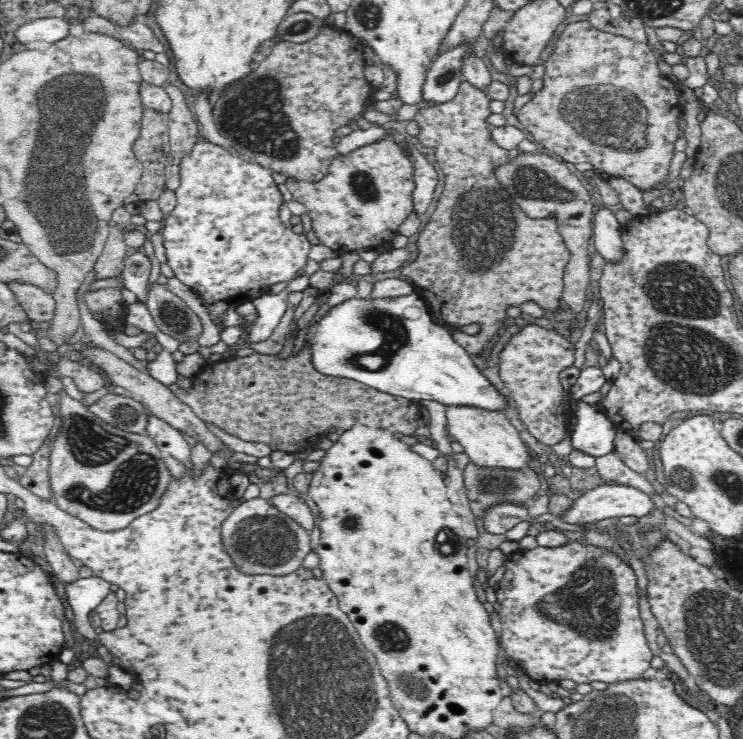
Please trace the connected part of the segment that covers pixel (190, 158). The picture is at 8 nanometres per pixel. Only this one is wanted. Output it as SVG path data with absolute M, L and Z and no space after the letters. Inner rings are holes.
M201 139L191 148L190 154L187 154L186 158L182 160L180 164L180 184L175 190L177 196L177 203L174 210L165 217L162 221L162 238L164 239L165 256L168 266L172 269L174 276L190 287L193 291L196 291L202 301L207 306L208 315L212 319L212 322L216 325L216 328L221 336L221 332L226 328L223 324L223 316L225 312L231 307L236 307L240 304L246 303L251 299L256 299L258 296L265 293L266 290L272 284L278 284L278 282L288 282L292 280L299 270L304 268L306 260L308 260L308 252L310 252L310 241L302 233L293 233L291 227L282 222L278 215L278 206L282 204L282 194L278 191L277 182L272 178L273 172L270 169L265 169L260 164L253 163L250 160L245 160L242 157L238 157L231 151L227 151L223 147L214 145L214 143L205 142Z

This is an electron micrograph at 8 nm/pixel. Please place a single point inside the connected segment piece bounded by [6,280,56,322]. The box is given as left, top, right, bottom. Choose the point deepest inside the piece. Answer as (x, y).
(38, 304)

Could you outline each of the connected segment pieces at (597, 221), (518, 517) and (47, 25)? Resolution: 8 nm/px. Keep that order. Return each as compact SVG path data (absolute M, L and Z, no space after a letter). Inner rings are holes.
M606 205L596 207L592 224L595 249L604 256L606 261L614 262L614 260L618 260L622 256L622 239L619 236L622 226L618 223L615 213Z
M494 505L483 518L484 529L490 534L505 534L516 524L530 520L526 505Z
M40 18L40 20L30 21L16 30L18 43L32 44L32 42L56 43L70 36L70 22L62 18Z

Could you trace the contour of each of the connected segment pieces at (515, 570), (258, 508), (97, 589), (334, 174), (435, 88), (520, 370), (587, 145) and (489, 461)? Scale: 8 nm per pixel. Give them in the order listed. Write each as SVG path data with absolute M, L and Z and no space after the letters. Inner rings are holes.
M582 536L582 540L562 547L518 550L507 557L504 567L504 577L493 588L500 604L502 652L510 655L533 682L558 682L568 678L578 684L594 680L618 683L641 678L650 668L654 654L641 619L638 577L617 552L608 547L594 547Z
M260 497L246 500L233 509L229 518L221 524L221 540L223 550L230 555L235 568L248 576L288 576L301 568L302 560L311 552L308 532L298 522L279 512L268 499Z
M96 577L80 578L65 586L68 602L73 610L73 633L77 638L92 640L96 638L94 627L91 626L89 614L106 598L110 592L110 584L106 580Z
M390 134L356 148L349 154L336 156L329 167L329 172L318 182L311 183L297 178L285 180L293 199L302 202L311 219L312 231L320 244L347 256L354 254L364 246L387 246L392 238L399 234L399 226L413 212L412 194L415 189L414 161L408 142L399 143Z
M460 46L460 48L454 48L446 54L437 56L424 78L423 102L441 105L456 97L463 80L461 70L463 55L468 55L469 52L472 52L470 47Z
M520 323L520 330L514 333L503 349L499 353L499 375L502 379L506 390L510 392L511 400L519 411L518 416L523 424L526 425L528 432L544 444L556 445L560 442L566 434L566 427L572 414L560 406L562 398L564 398L564 390L560 383L560 372L574 364L574 344L570 343L568 339L554 329L546 329L535 323Z
M588 20L574 22L566 24L564 30L558 34L558 38L554 40L552 54L548 56L548 59L542 65L544 65L545 71L541 77L544 80L543 88L536 92L531 100L517 112L517 119L524 126L524 130L532 134L536 144L550 147L554 155L558 155L560 159L564 159L568 163L573 165L577 163L591 164L595 172L607 173L612 177L628 180L640 190L648 190L650 186L656 186L660 180L664 180L664 176L668 174L671 159L675 154L674 142L678 140L678 134L680 134L680 128L676 120L683 114L683 109L679 103L683 93L679 84L670 82L668 78L660 74L657 57L648 43L635 42L630 38L624 38L624 36L602 32L602 30L594 28Z
M446 406L445 411L447 436L462 445L474 464L490 468L526 468L532 464L530 448L520 438L520 432L510 424L504 411L476 406Z

